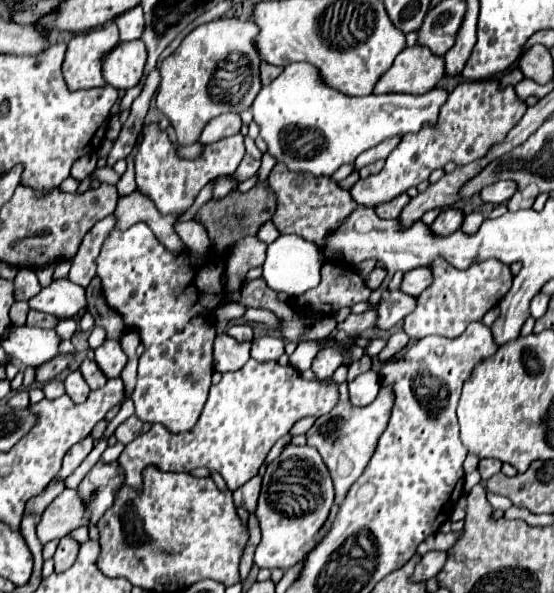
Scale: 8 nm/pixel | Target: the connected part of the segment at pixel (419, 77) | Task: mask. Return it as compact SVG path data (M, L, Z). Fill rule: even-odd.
M409 46L395 58L395 64L389 68L387 74L383 74L383 80L375 86L375 94L383 92L427 92L437 86L437 82L445 76L445 60L437 54L433 54L425 46Z

